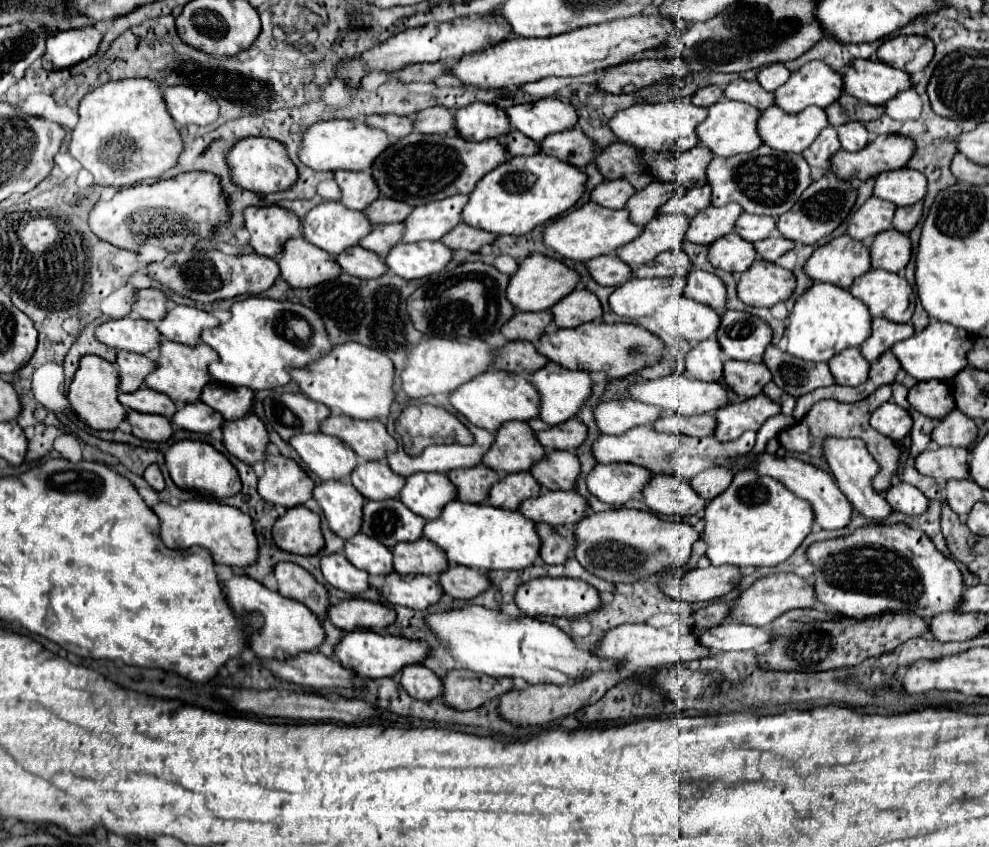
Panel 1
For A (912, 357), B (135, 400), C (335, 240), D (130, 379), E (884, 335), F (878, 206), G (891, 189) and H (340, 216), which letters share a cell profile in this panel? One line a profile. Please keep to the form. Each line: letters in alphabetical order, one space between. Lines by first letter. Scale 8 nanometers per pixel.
A
B
C H
D
E
F
G

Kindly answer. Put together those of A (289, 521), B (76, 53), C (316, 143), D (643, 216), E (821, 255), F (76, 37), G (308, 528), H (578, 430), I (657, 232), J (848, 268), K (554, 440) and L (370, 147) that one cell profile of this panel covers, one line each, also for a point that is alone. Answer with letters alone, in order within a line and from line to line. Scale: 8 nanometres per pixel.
A G
B F
C L
D
E J
H K
I

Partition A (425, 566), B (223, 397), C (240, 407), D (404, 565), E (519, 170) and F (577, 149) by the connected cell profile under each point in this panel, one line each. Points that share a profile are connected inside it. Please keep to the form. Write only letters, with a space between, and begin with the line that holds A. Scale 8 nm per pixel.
A D
B C
E
F

